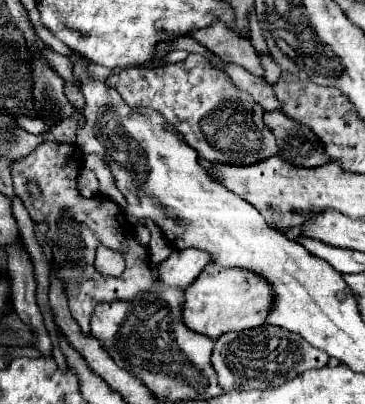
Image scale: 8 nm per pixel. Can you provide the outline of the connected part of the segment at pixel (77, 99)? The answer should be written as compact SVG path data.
M66 81L65 95L76 111L81 111L85 105L85 99L79 89L69 81Z

